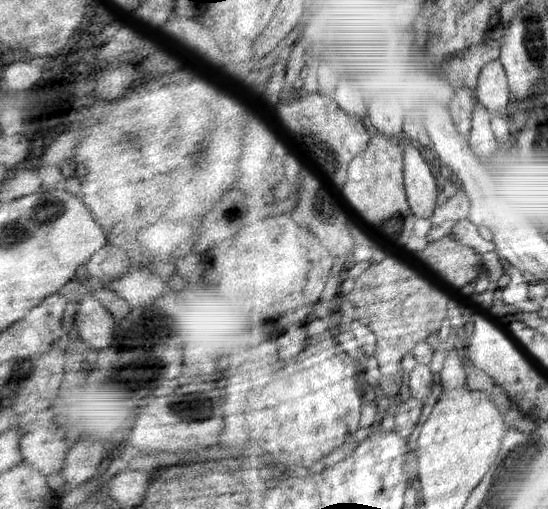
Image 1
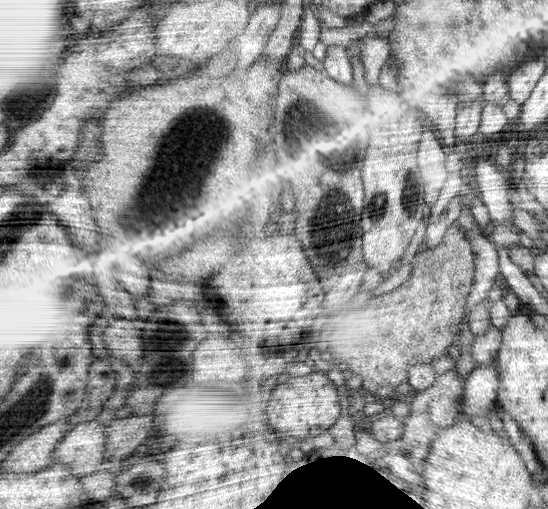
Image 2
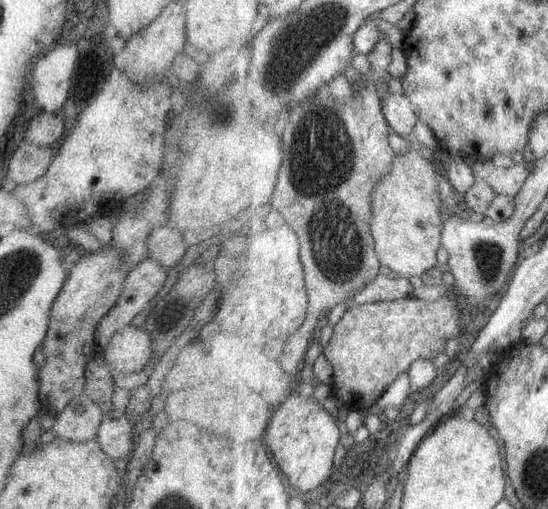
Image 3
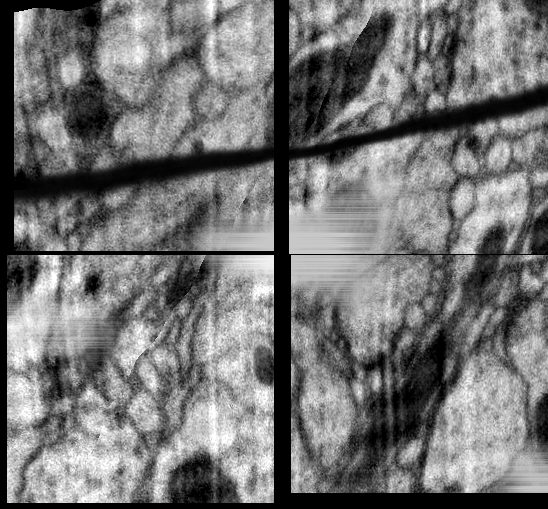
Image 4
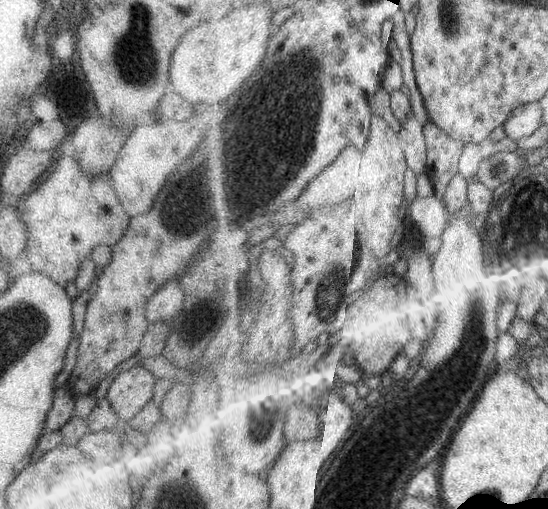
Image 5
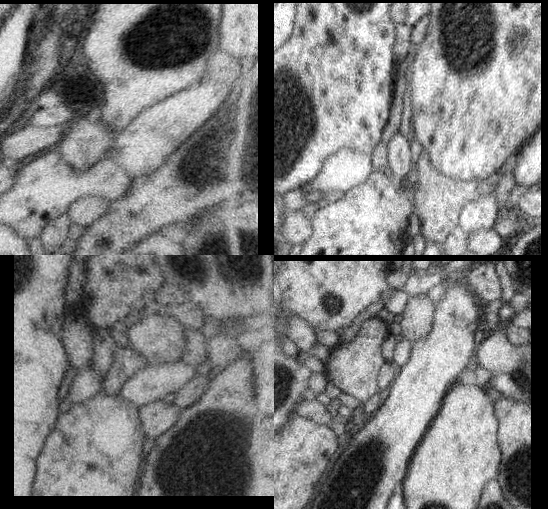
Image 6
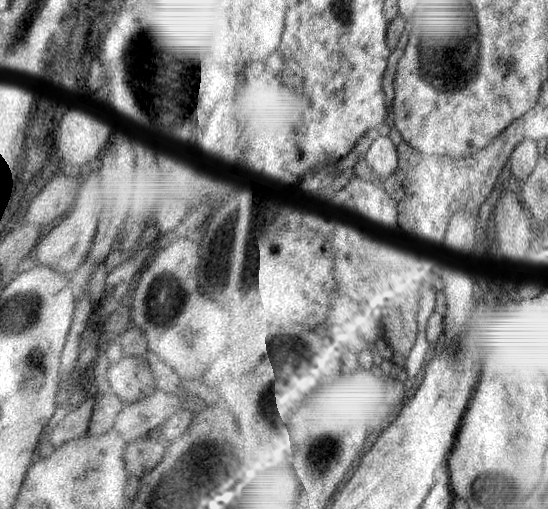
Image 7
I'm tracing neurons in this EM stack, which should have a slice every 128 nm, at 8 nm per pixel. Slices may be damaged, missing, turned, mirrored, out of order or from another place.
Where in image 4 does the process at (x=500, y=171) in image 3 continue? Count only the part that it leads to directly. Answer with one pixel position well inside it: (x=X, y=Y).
(x=517, y=124)

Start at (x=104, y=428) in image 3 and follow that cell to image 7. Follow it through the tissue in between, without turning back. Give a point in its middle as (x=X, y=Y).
(x=142, y=454)

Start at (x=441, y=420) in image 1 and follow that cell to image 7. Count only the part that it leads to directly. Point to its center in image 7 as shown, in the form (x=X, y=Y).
(x=502, y=457)

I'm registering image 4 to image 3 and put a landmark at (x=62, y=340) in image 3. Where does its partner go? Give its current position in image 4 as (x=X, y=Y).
(x=64, y=337)

